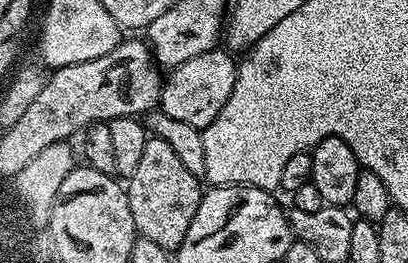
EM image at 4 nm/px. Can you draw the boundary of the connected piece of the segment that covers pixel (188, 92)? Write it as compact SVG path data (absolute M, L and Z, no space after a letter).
M215 49L200 53L192 57L192 61L184 61L184 65L173 68L165 76L160 109L168 117L176 117L176 121L204 128L216 121L216 113L220 113L220 109L224 109L224 101L232 97L232 85L236 85L237 72L238 63L229 50Z

